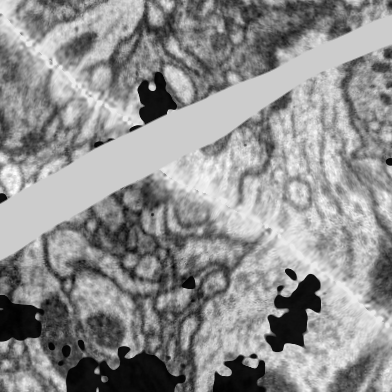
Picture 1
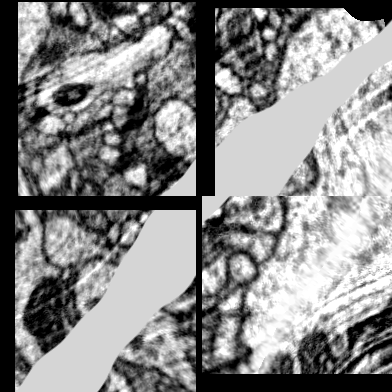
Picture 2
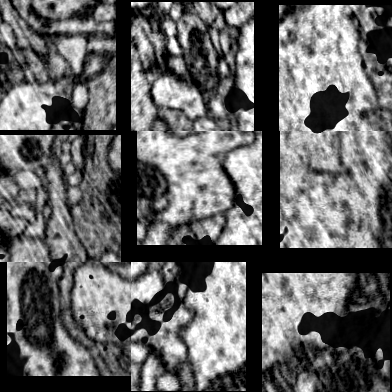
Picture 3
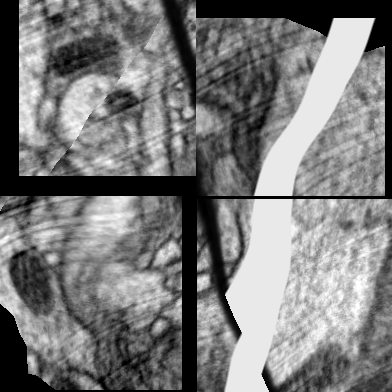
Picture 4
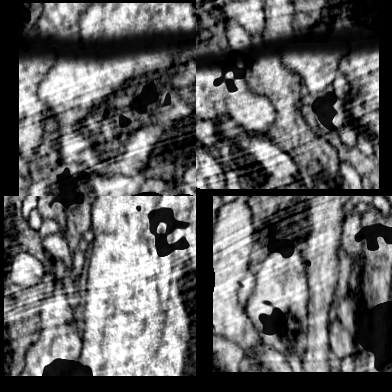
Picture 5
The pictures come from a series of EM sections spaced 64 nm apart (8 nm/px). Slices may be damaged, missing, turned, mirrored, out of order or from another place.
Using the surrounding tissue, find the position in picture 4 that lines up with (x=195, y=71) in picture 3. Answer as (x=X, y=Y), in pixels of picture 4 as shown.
(x=227, y=96)

